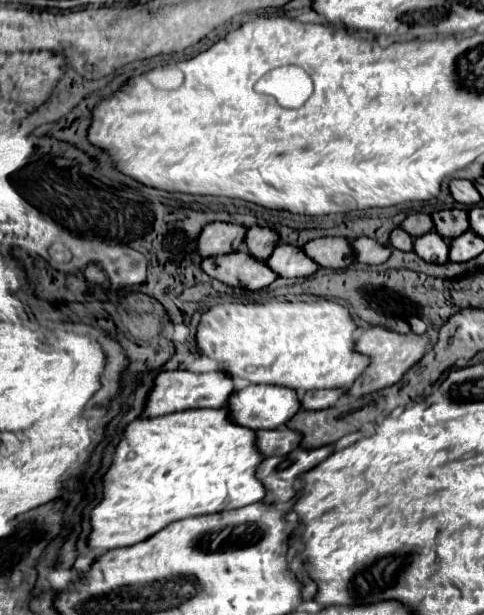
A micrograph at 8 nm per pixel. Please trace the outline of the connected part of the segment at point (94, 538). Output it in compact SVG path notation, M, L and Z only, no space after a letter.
M226 408L188 409L158 418L138 418L130 422L124 428L122 440L114 450L110 468L102 476L102 500L90 510L88 548L94 552L106 552L112 548L132 546L176 520L236 510L240 506L260 502L266 490L256 480L254 472L262 460L264 458L254 446L254 430L228 422Z

